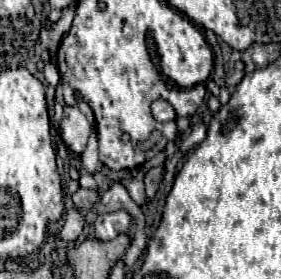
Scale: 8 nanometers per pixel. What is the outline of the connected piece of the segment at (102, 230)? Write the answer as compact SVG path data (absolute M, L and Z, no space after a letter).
M115 211L109 215L99 215L95 221L95 237L97 239L113 239L115 235L127 231L131 223L131 215L127 211Z

